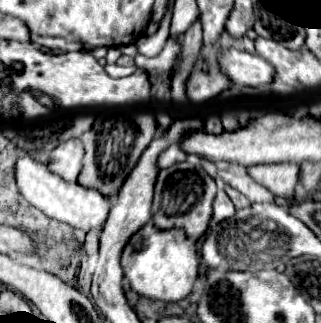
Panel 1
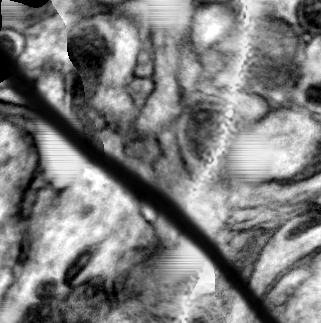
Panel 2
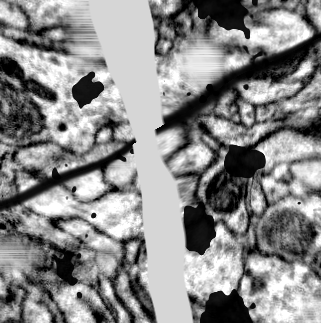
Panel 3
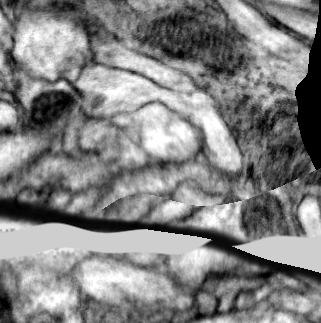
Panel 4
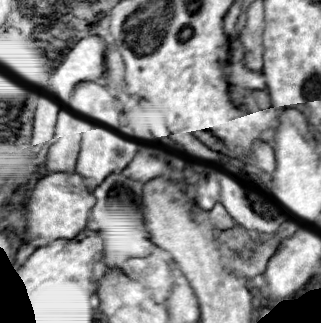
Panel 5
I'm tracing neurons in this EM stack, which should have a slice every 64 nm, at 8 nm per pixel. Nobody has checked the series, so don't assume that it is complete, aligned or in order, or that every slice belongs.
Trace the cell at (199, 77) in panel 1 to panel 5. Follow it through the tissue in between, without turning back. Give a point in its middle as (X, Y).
(261, 154)

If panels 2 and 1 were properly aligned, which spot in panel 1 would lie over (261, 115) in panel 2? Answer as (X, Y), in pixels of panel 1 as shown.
(191, 238)

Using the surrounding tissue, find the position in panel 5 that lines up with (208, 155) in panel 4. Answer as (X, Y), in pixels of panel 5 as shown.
(94, 74)

